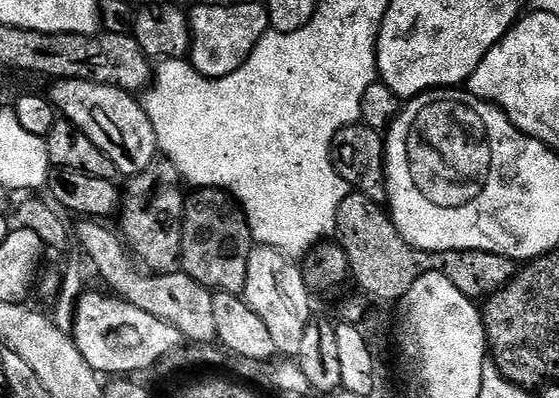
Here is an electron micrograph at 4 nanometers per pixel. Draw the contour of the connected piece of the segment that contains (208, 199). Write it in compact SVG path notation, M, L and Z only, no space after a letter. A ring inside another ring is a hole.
M201 187L185 197L180 253L180 265L184 274L213 292L243 295L247 265L253 248L248 221L239 203L231 195L224 190Z

